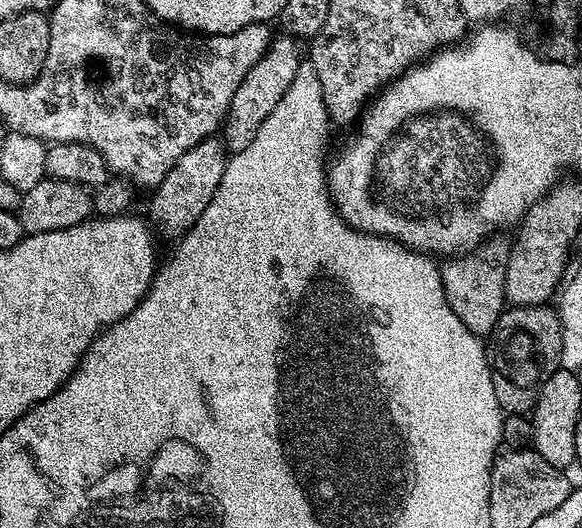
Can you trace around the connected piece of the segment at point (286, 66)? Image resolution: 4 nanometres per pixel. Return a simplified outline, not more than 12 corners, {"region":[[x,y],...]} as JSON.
{"region":[[274,37],[237,86],[221,129],[230,153],[252,144],[301,63]]}

